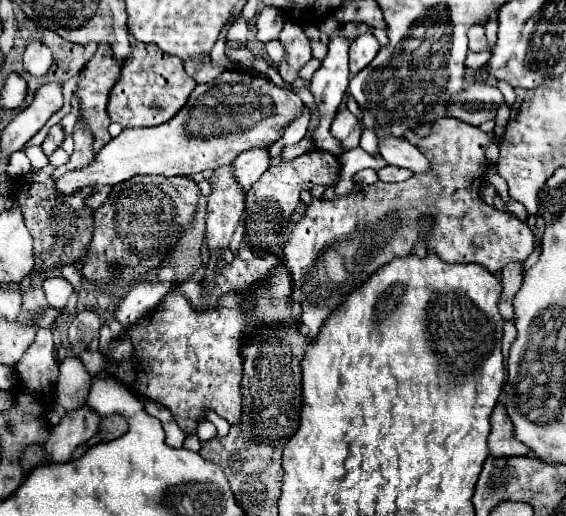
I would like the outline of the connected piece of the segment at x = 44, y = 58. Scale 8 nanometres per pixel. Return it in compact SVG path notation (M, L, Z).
M32 39L26 43L26 49L24 49L24 69L30 73L30 75L44 75L50 65L52 65L54 57L52 57L52 51L48 49L48 45L44 41L38 41L38 39Z

